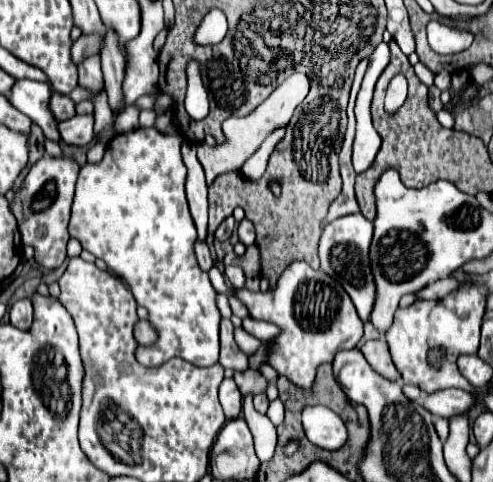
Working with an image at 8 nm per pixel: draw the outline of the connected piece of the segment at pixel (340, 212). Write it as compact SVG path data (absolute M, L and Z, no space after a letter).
M349 123L347 135L345 135L345 141L343 141L343 149L341 149L341 155L339 155L341 177L343 177L343 191L331 203L329 215L327 215L327 223L337 219L337 217L343 217L343 215L361 213L359 203L355 199L355 169L351 165L351 145L353 145L353 139L355 139L355 123Z

